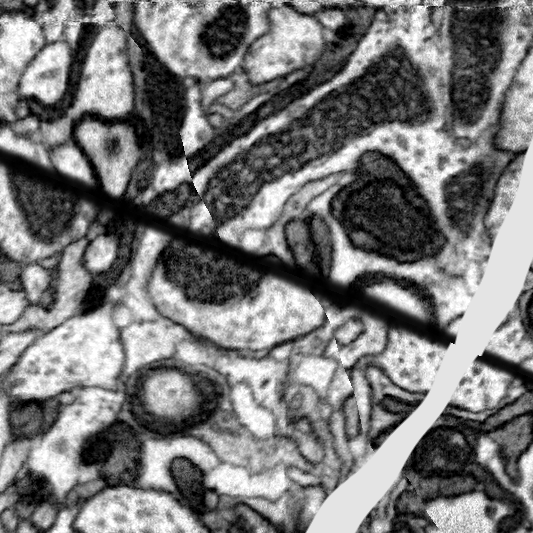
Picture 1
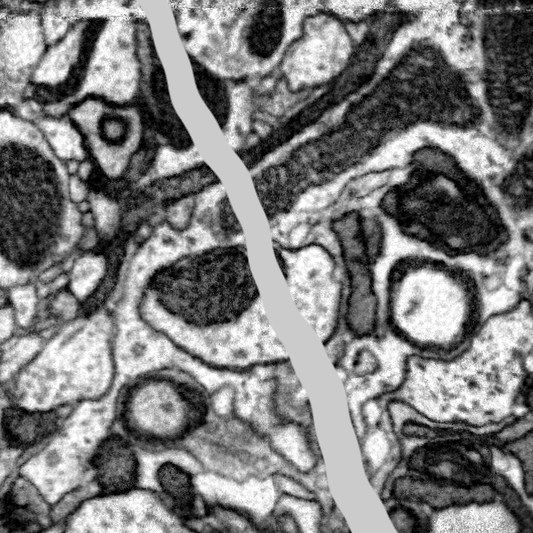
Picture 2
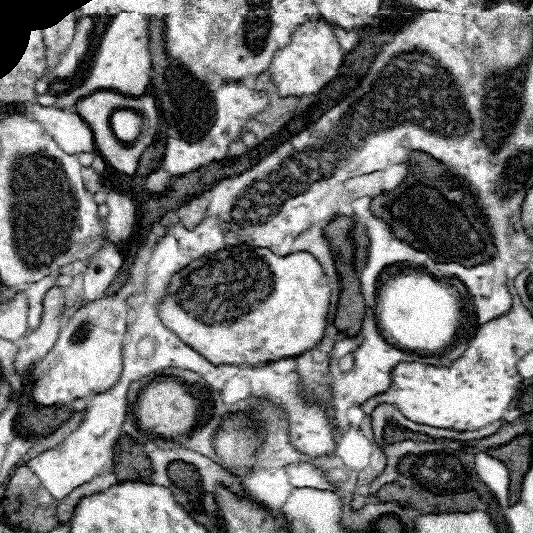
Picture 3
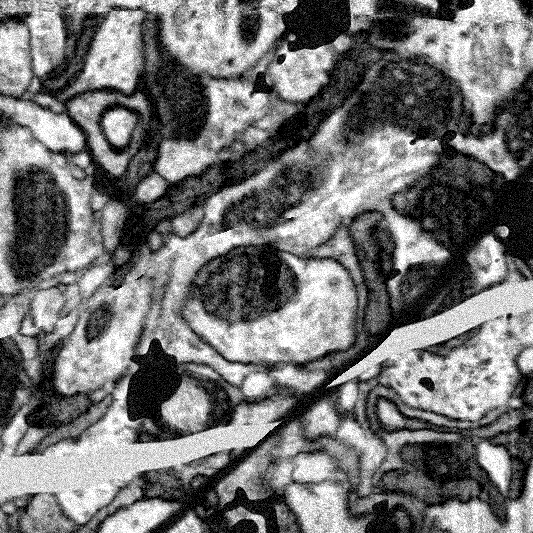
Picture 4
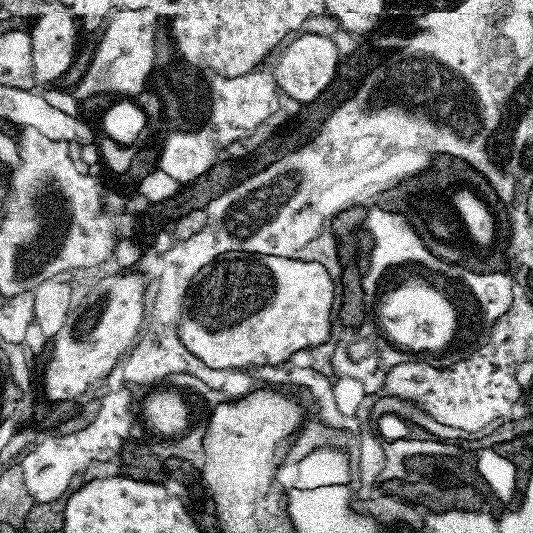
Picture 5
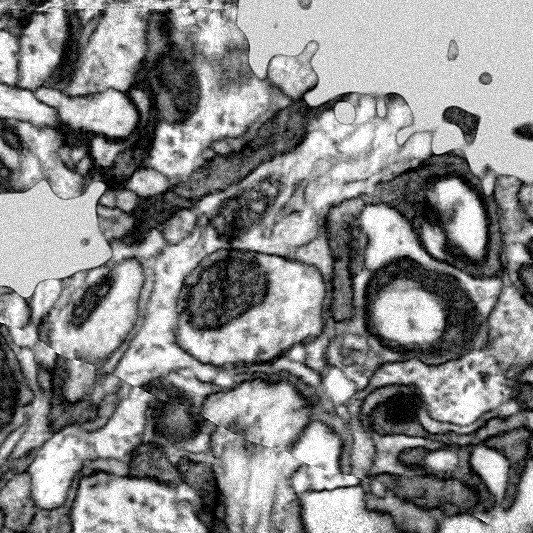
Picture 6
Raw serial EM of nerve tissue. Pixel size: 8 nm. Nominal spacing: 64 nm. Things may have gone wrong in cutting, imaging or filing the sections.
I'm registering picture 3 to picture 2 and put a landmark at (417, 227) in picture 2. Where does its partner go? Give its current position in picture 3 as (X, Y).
(401, 234)

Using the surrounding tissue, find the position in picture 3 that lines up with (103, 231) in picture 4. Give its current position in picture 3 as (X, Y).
(109, 227)

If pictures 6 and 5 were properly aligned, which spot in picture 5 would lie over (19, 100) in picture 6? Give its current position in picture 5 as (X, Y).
(29, 104)

